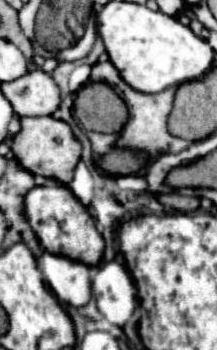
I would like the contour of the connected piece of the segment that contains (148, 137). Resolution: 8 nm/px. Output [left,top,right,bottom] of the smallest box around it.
[87,62,189,162]

